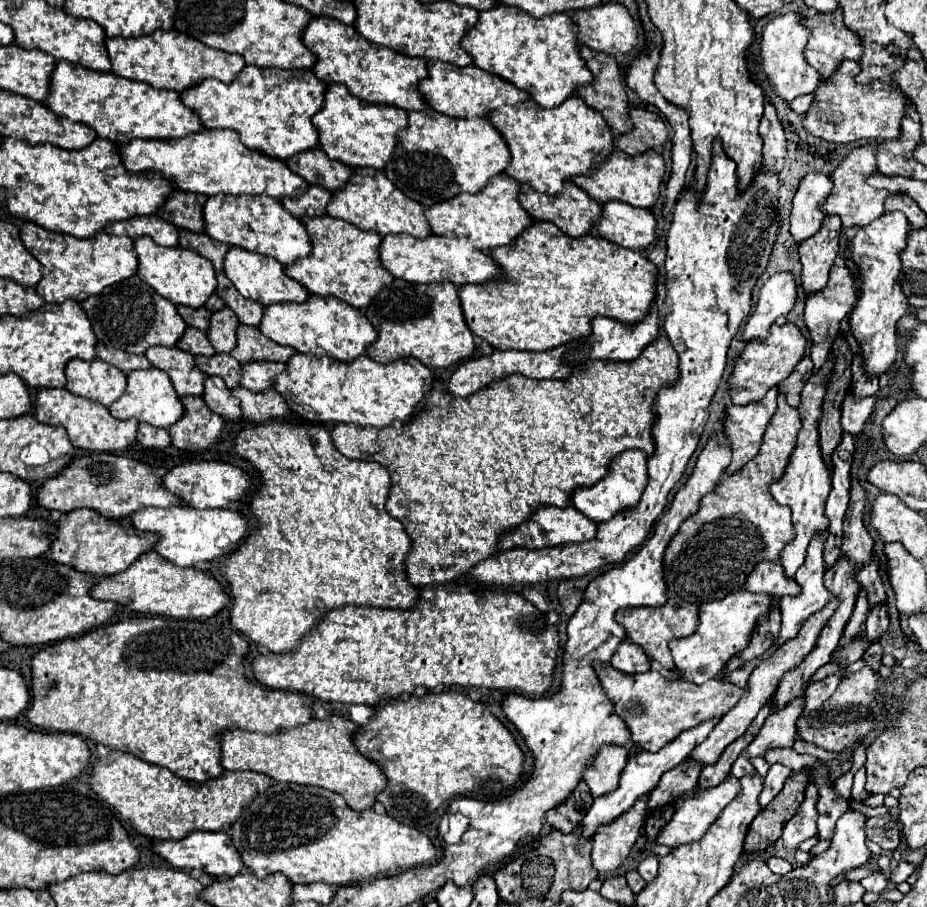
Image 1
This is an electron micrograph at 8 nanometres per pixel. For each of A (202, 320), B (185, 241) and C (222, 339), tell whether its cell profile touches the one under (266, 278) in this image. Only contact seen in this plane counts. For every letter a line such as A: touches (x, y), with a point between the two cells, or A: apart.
A: apart
B: touches (223, 258)
C: apart

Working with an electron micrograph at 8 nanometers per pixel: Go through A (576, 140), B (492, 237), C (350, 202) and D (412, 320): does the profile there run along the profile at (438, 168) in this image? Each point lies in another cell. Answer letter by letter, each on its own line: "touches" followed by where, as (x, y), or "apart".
A: touches (503, 140)
B: touches (464, 192)
C: touches (401, 191)
D: apart

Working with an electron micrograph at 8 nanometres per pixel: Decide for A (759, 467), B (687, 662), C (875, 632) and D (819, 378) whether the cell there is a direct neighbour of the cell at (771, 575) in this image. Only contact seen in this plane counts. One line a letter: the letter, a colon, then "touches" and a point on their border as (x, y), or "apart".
A: touches (755, 565)
B: touches (759, 592)
C: apart
D: touches (783, 571)

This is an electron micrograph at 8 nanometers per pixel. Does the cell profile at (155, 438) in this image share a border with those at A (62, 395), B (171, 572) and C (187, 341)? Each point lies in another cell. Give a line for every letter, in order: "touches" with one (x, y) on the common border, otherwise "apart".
A: touches (136, 432)
B: apart
C: apart

